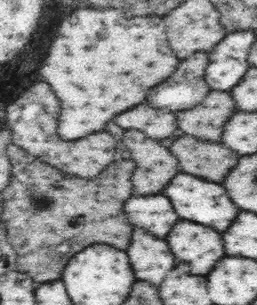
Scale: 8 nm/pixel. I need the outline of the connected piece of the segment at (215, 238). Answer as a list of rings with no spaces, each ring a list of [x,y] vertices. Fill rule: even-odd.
[[[190,221],[176,223],[166,241],[172,253],[190,265],[192,275],[210,273],[214,265],[226,257],[222,235],[204,225],[192,225]]]

